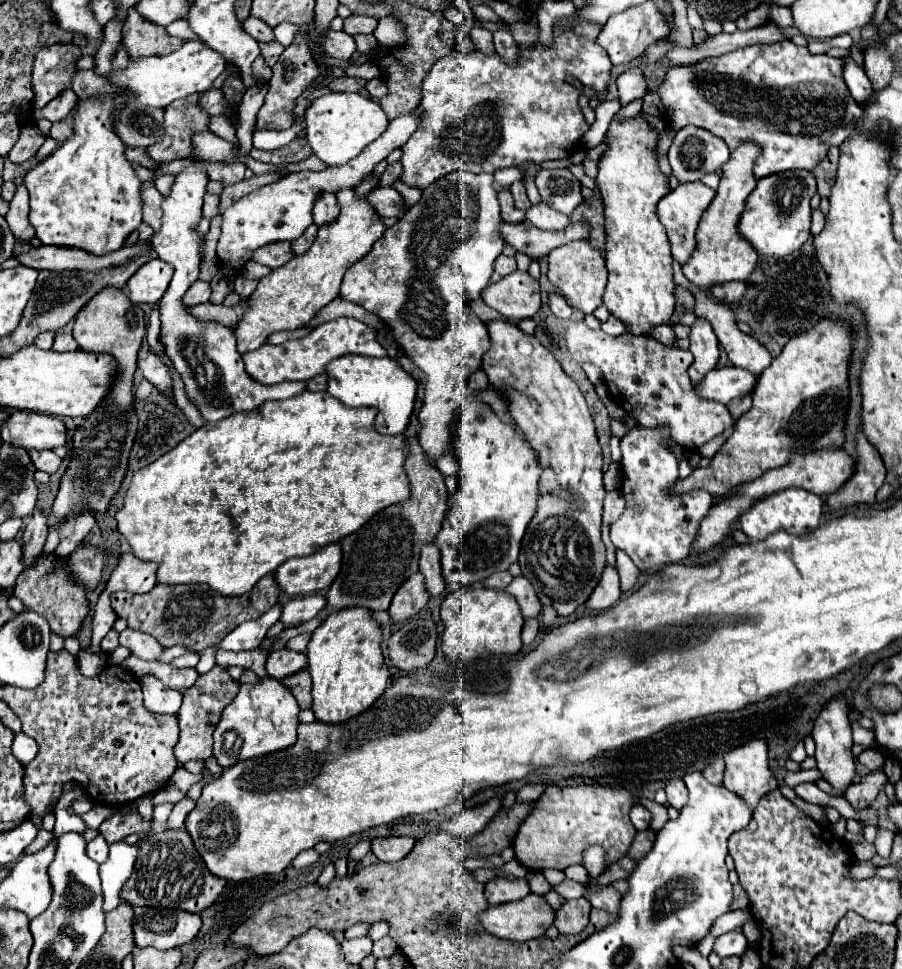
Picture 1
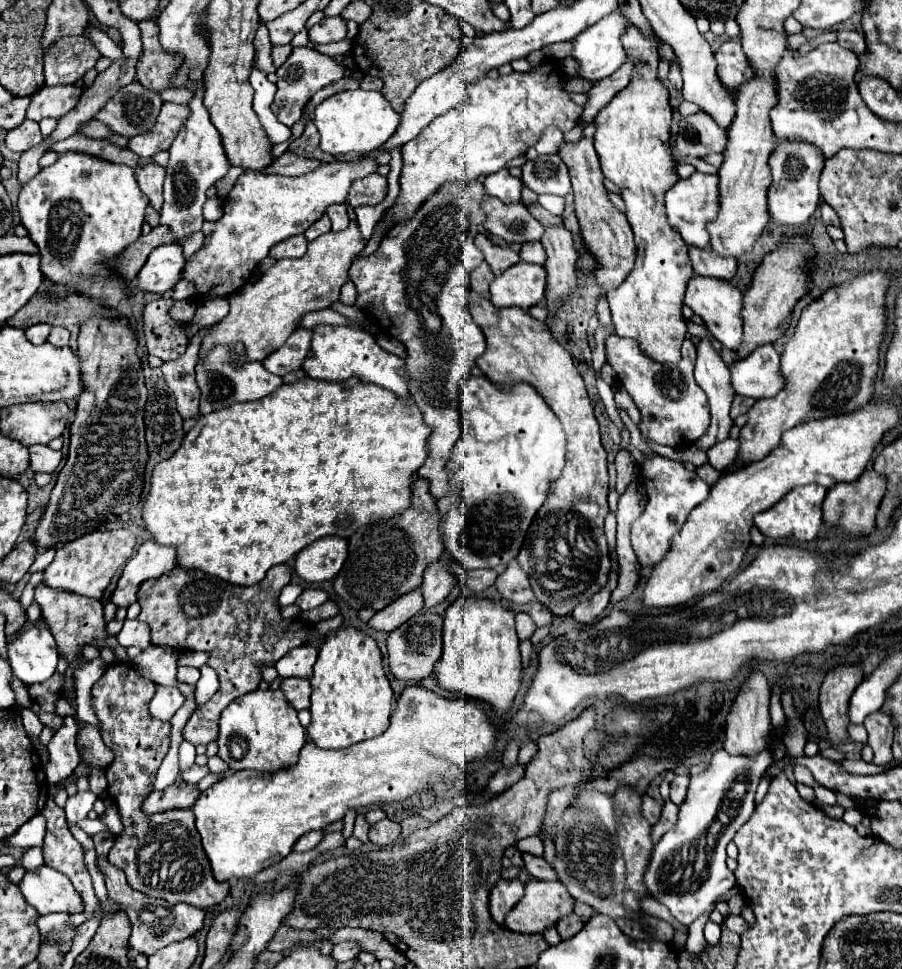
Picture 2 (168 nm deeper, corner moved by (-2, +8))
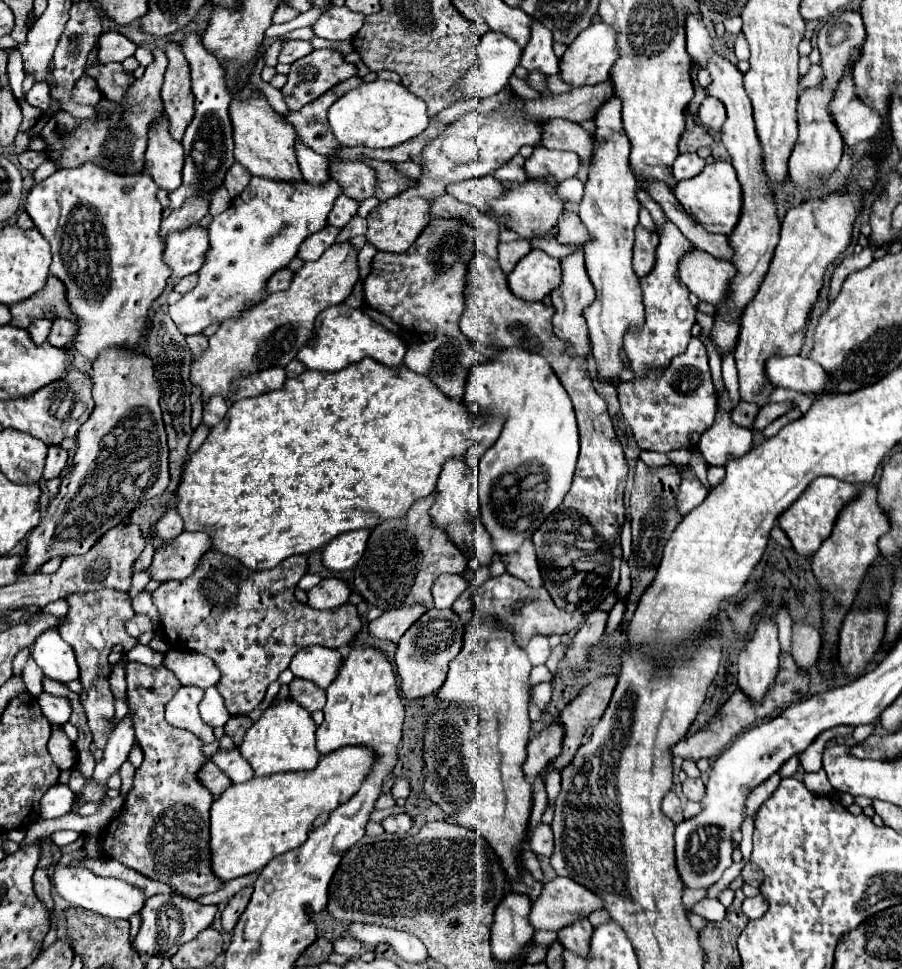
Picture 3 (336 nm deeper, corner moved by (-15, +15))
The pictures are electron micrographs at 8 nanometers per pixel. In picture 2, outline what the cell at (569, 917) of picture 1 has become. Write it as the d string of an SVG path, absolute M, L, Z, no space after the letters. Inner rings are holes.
M574 913L562 917L562 919L556 923L556 931L558 931L558 935L560 935L562 941L574 937L582 927L584 927L582 919L578 919L578 915L574 915Z

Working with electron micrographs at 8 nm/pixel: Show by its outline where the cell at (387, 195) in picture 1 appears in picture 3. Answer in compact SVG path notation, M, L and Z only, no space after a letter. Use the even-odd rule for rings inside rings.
M331 162L329 172L343 186L345 196L357 202L375 196L377 172L371 166L367 166L365 162L353 162L353 164Z

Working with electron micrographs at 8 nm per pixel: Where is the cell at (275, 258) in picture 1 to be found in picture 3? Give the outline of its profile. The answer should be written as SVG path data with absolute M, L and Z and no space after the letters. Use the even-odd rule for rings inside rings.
M327 226L311 236L307 236L307 240L303 240L303 244L299 246L299 258L303 262L311 262L311 260L317 260L321 258L321 254L335 242L335 236L339 234L339 228L335 226Z

